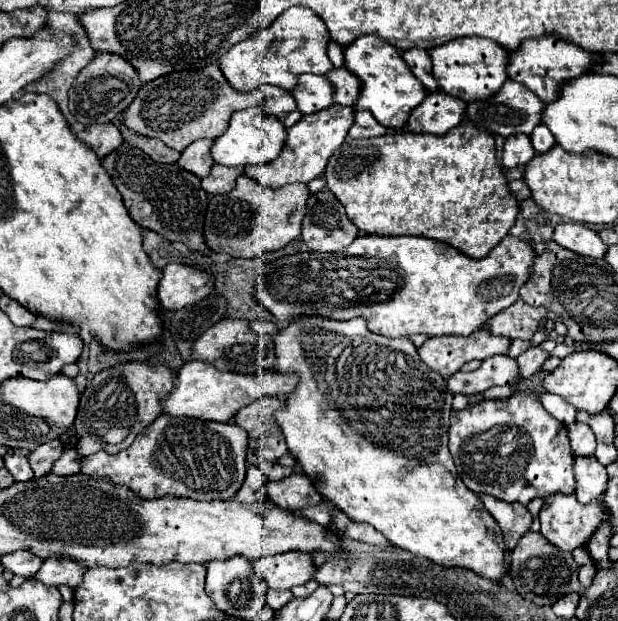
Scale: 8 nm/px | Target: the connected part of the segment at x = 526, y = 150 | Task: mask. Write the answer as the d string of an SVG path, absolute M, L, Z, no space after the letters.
M514 134L510 138L506 138L504 142L504 148L502 148L502 166L506 170L514 168L514 166L520 166L520 164L526 164L534 158L534 148L532 148L532 142L526 134Z

